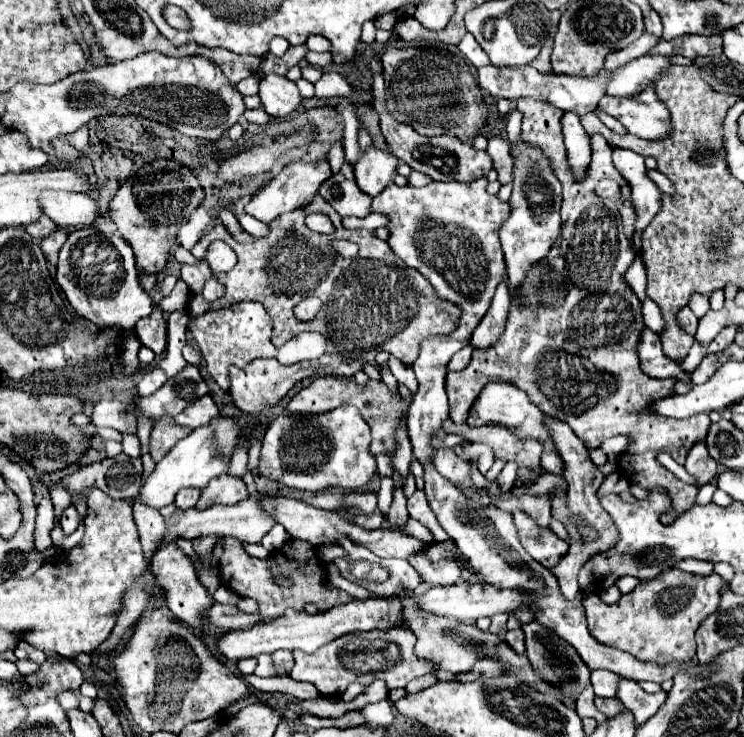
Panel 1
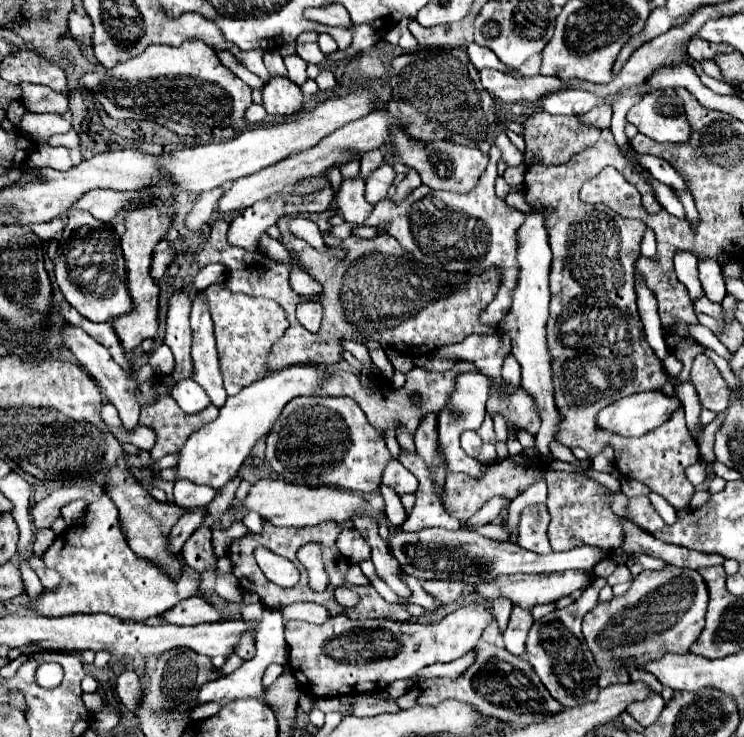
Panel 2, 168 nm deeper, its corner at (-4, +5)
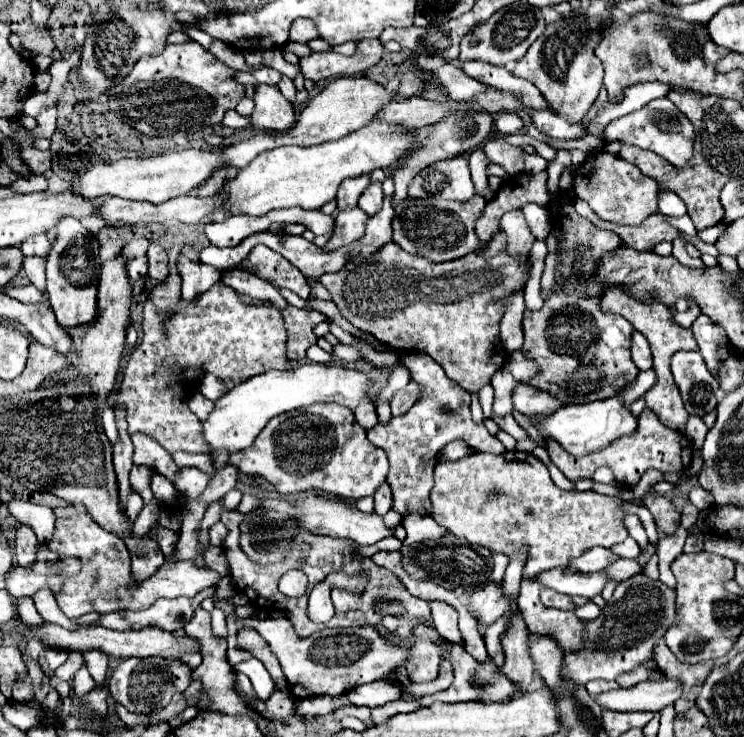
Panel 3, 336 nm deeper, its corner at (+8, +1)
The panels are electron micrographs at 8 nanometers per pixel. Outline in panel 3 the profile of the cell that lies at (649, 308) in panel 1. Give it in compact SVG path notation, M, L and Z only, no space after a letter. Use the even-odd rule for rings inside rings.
M608 398L592 404L572 404L564 406L550 416L532 416L530 424L536 426L538 434L544 440L556 440L568 454L572 456L586 456L596 450L606 448L620 436L628 436L636 430L636 418L630 414L630 408L622 404L622 400Z

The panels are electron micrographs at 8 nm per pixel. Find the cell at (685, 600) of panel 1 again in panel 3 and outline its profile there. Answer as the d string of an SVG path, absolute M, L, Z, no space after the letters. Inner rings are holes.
M644 574L632 576L620 582L614 596L602 608L602 614L586 622L586 646L580 652L564 656L564 676L586 684L596 678L616 680L622 672L628 672L646 660L652 660L654 644L664 638L666 630L676 620L676 592L666 588L660 580L650 580Z

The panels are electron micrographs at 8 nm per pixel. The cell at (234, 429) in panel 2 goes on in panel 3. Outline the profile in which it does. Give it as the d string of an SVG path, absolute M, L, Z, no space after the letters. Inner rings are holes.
M314 362L284 372L270 370L250 380L244 380L216 402L216 408L204 422L204 436L206 442L212 446L210 456L214 460L214 466L216 468L226 466L230 454L252 446L254 438L260 434L260 430L266 426L266 422L272 416L306 408L316 402L336 402L340 406L354 410L368 396L370 386L372 380L358 370L346 370L346 368L314 364Z

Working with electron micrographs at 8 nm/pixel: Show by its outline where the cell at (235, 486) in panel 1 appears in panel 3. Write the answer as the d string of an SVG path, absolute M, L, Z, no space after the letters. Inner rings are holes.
M144 538L140 542L132 540L130 554L132 554L132 580L136 580L136 584L152 576L156 568L164 564L164 554L160 552L158 544L150 538Z

